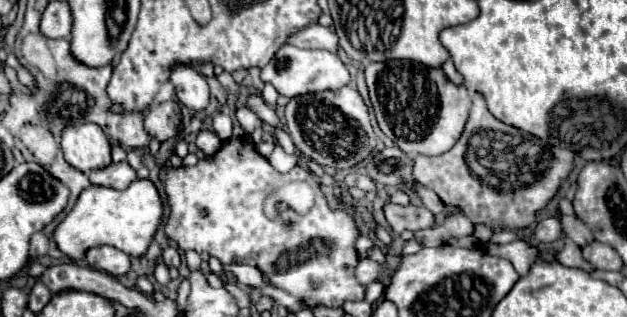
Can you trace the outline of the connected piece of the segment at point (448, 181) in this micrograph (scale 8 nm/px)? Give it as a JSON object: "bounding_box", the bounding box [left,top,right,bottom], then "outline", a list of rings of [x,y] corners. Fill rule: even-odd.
{"bounding_box":[414,93,574,229],"outline":[[[474,93],[470,119],[460,141],[446,153],[436,157],[420,155],[414,159],[414,177],[418,183],[436,191],[436,195],[446,205],[456,205],[472,223],[484,223],[492,229],[520,229],[528,227],[534,221],[534,213],[556,195],[558,187],[568,179],[572,171],[574,153],[570,149],[552,147],[532,135],[522,135],[520,129],[510,127],[498,121],[486,107],[486,101],[480,93]]]}

